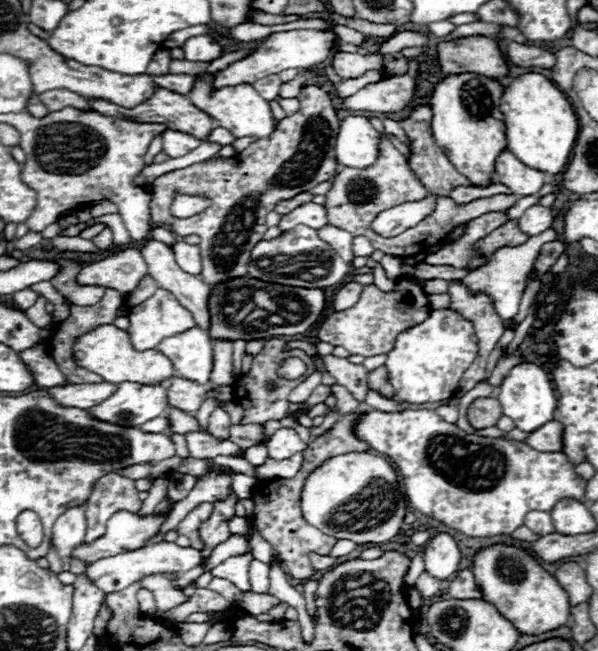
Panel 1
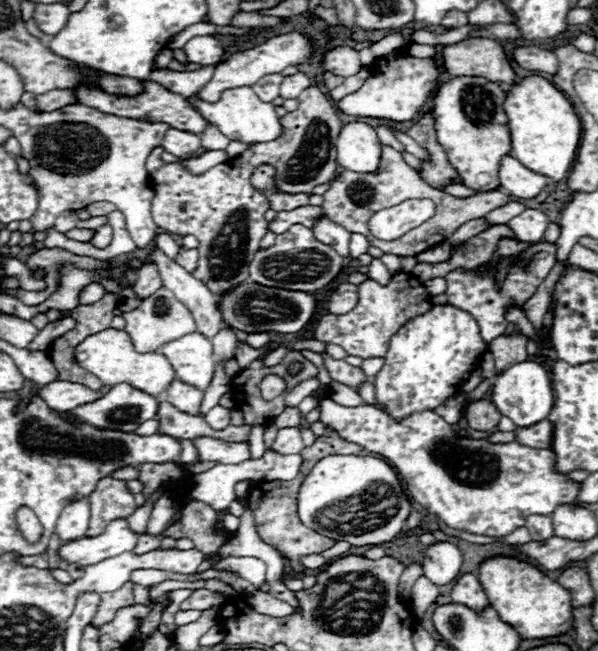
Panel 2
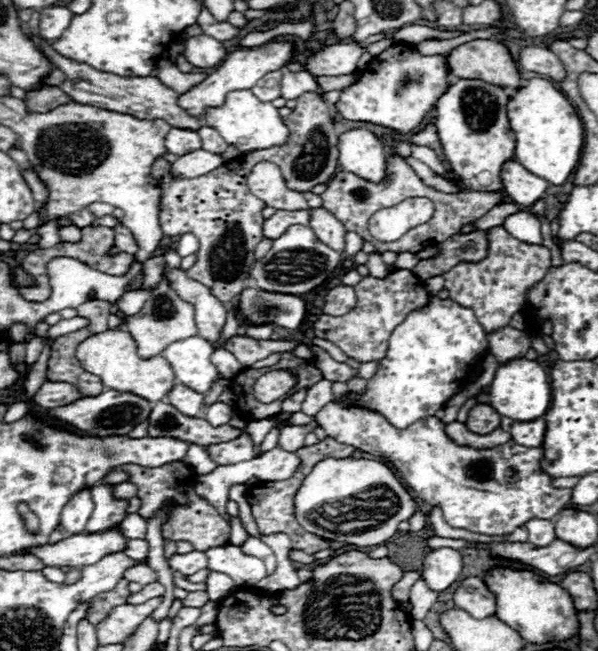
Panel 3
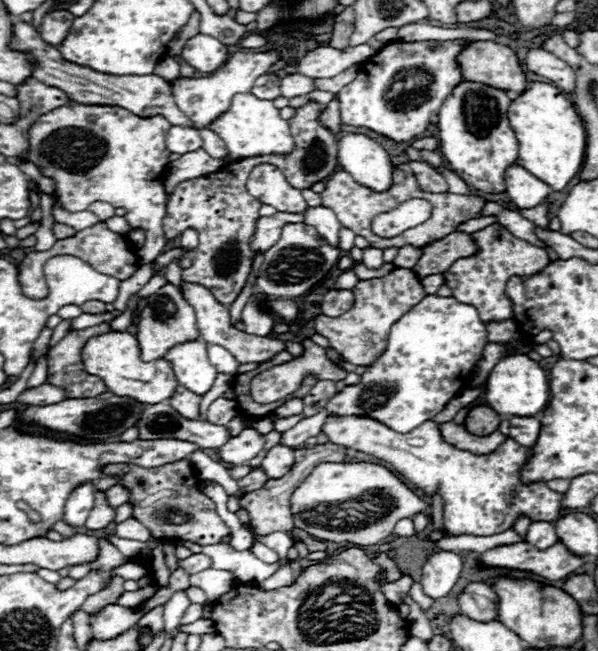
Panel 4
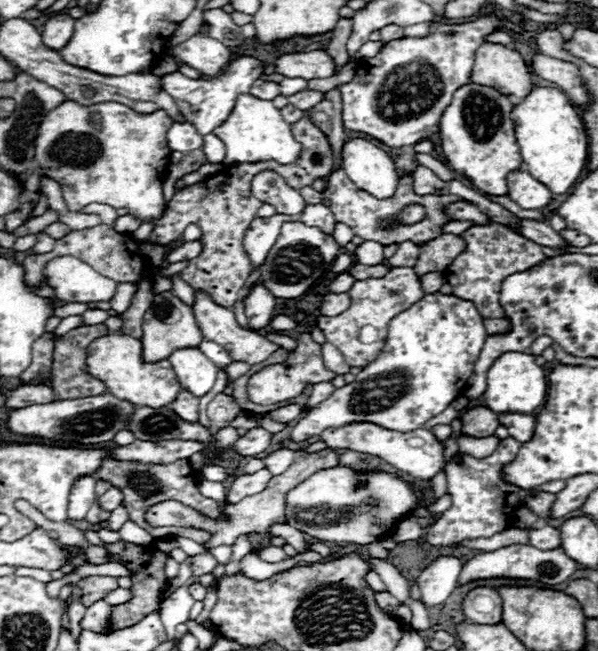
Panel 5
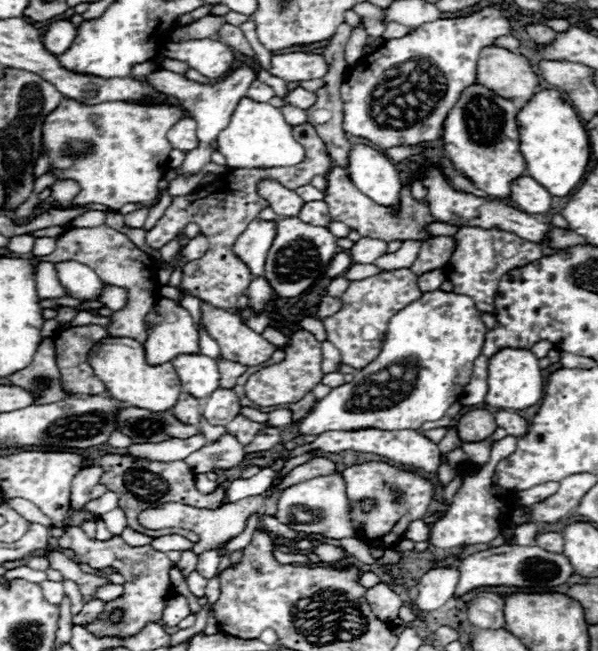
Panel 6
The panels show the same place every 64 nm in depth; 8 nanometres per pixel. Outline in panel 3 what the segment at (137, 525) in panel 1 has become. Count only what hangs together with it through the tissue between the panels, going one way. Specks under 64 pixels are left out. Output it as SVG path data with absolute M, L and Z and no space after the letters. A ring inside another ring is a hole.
M112 526L102 534L80 534L64 538L56 544L46 544L44 548L34 548L32 554L38 556L46 566L90 566L108 554L122 552L128 538L120 532L120 526Z

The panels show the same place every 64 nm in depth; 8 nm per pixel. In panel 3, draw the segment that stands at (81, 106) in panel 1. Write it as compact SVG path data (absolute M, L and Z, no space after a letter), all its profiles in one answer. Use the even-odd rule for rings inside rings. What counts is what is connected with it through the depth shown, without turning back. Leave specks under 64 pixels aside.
M44 86L42 90L30 90L26 96L26 108L30 112L48 112L48 110L54 110L68 102L72 102L72 98L56 86L54 88Z

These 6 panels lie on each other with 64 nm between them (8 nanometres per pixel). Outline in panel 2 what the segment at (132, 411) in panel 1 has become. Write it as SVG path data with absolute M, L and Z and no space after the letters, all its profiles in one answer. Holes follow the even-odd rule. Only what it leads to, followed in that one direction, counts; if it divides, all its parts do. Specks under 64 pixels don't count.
M130 384L114 386L108 396L74 408L72 414L96 428L116 428L122 432L134 432L142 422L158 414L160 400L142 392Z

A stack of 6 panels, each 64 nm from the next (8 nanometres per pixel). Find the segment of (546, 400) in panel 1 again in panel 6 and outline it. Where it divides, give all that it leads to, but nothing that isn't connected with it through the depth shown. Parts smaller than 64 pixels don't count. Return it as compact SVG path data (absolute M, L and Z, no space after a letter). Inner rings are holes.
M504 348L492 356L488 364L488 392L486 404L492 410L524 410L542 400L544 380L542 370L538 366L538 358L530 350Z

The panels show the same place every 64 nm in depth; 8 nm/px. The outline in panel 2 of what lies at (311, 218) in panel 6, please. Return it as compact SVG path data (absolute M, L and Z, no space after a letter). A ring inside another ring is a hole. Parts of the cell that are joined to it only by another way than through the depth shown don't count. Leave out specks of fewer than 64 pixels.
M322 216L322 218L316 222L316 226L314 226L314 236L316 236L320 242L332 246L336 252L340 252L340 256L344 256L344 258L350 256L350 250L348 250L350 232L344 230L342 226L334 224L334 222L328 220L326 216Z

